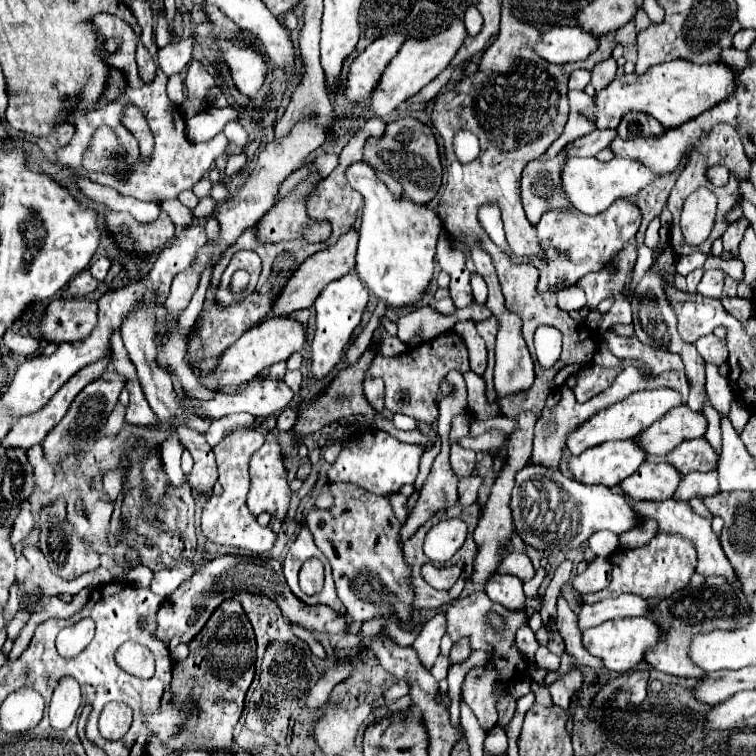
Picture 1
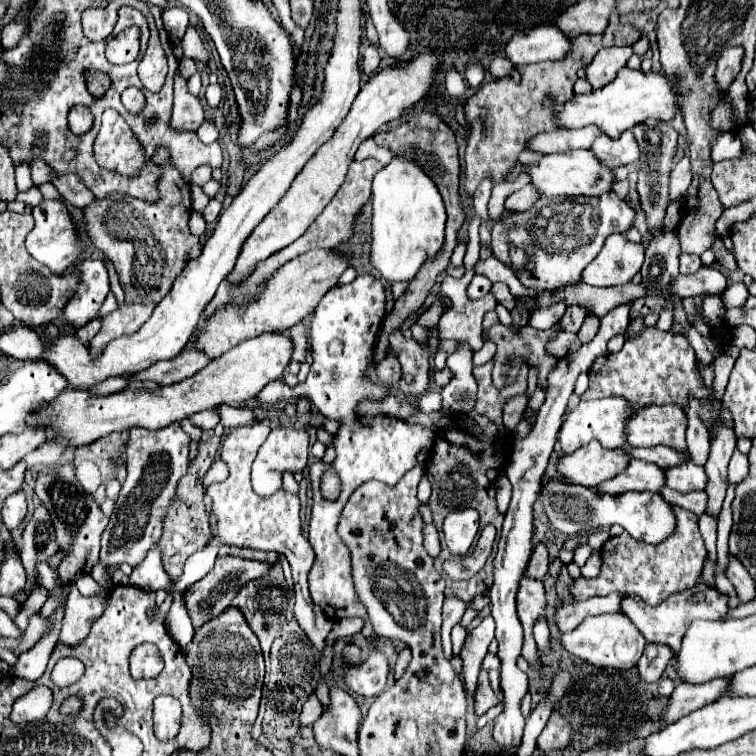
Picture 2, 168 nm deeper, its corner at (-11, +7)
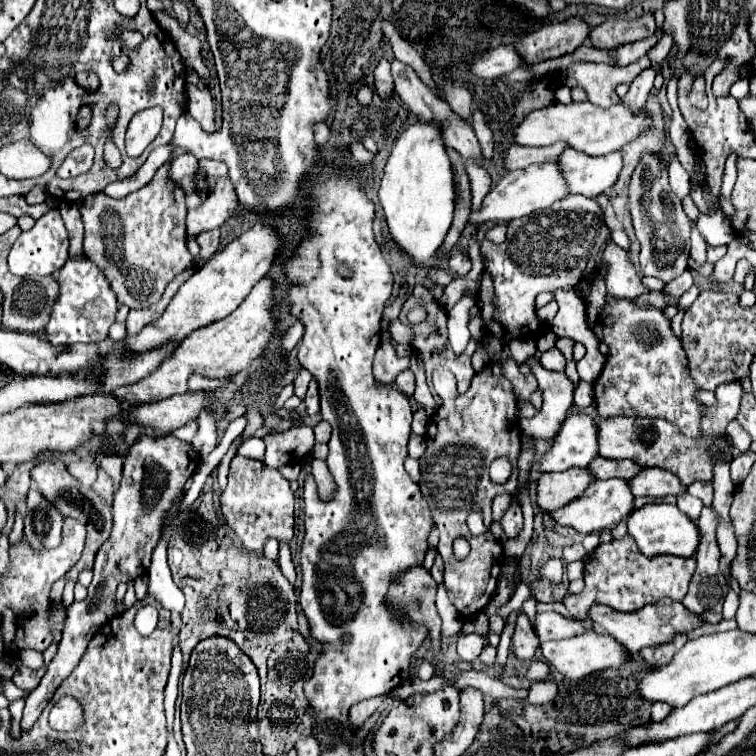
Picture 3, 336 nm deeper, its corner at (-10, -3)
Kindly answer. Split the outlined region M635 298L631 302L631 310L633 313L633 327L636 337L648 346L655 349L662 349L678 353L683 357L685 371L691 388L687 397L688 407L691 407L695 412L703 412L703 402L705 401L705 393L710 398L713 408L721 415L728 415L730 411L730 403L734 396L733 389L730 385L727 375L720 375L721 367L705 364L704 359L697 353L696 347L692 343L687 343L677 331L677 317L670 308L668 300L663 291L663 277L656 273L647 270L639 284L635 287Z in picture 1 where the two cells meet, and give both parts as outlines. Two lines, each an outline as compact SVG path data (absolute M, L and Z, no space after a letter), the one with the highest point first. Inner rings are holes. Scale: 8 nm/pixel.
M647 270L639 284L635 287L635 298L631 302L631 310L633 313L633 327L636 337L648 346L655 349L662 349L678 353L683 357L685 371L691 388L687 397L688 407L691 407L695 412L703 412L703 402L705 401L705 361L697 353L696 347L692 343L687 343L677 331L677 317L670 308L668 300L663 291L663 277L656 273Z
M705 364L705 392L713 408L721 415L728 415L730 411L730 403L734 396L733 389L730 385L727 375L720 375L721 367Z

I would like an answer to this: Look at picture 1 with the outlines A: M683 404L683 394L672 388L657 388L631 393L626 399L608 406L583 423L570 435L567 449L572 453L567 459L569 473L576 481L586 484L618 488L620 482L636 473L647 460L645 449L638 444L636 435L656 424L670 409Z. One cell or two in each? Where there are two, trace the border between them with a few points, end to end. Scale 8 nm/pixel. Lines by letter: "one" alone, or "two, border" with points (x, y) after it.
A: two, border (634, 438), (608, 440), (586, 448), (578, 455), (572, 456)

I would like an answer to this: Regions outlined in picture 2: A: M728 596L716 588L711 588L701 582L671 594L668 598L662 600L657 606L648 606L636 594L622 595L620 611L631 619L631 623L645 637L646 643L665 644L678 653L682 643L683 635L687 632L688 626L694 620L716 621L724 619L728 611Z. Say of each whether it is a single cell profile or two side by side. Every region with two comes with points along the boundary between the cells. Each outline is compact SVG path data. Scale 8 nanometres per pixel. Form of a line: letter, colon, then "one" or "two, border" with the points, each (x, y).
A: one

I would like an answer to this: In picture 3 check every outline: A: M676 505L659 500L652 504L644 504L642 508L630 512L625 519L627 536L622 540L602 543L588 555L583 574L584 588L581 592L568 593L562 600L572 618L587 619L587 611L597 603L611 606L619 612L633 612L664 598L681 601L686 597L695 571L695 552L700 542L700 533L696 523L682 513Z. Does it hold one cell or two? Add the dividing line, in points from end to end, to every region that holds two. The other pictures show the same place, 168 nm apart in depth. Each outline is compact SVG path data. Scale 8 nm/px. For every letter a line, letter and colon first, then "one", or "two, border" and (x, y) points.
A: two, border (627, 535), (632, 538), (635, 545), (647, 557), (663, 554), (694, 555)

